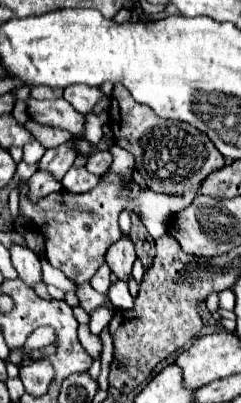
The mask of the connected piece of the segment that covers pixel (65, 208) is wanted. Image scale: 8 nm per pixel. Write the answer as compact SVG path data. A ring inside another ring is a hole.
M104 175L100 177L98 185L86 193L72 193L72 191L58 191L50 193L38 201L30 201L28 195L28 183L20 185L20 211L18 215L26 217L30 221L30 227L44 235L46 245L46 259L52 267L60 269L68 279L72 279L78 289L76 295L80 299L80 307L84 307L88 313L92 313L98 305L102 305L104 295L96 293L90 287L92 275L98 271L98 267L104 263L106 249L120 239L118 218L124 210L135 213L142 220L148 233L158 239L166 233L168 219L172 219L174 213L182 211L192 203L198 189L184 189L180 195L168 195L152 193L148 189L142 189L134 179L124 179L120 175Z

